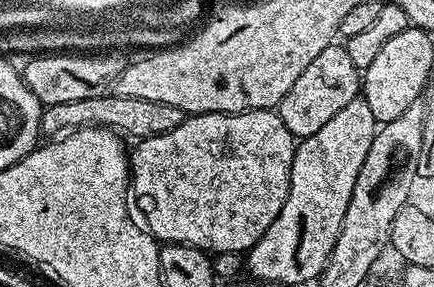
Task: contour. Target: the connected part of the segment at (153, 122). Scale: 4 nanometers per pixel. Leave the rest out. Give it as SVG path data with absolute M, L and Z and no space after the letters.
M115 93L99 95L86 101L70 101L70 105L54 105L44 107L40 117L41 132L56 137L61 133L75 131L78 127L95 125L110 127L121 136L133 135L139 141L158 137L162 133L170 133L170 129L178 129L186 117L186 112L174 105L162 105L162 101L146 101L142 97L122 97Z

